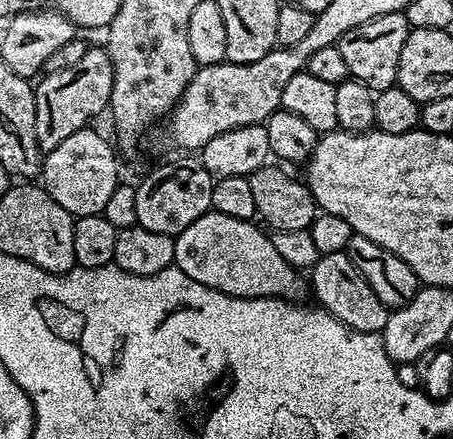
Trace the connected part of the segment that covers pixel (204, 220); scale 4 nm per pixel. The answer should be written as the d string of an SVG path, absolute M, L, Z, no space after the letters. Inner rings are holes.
M213 210L204 213L188 230L184 230L174 241L174 264L188 278L220 290L229 296L240 298L264 298L277 296L297 301L304 292L304 284L298 281L299 273L283 259L269 235L257 223L228 218Z

